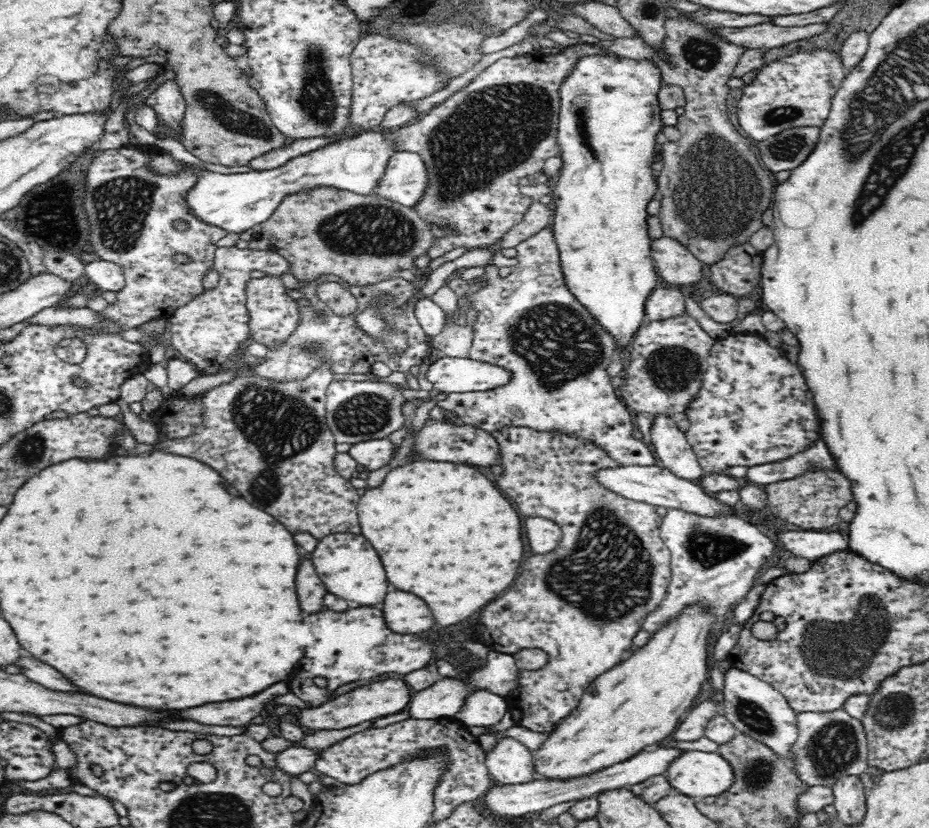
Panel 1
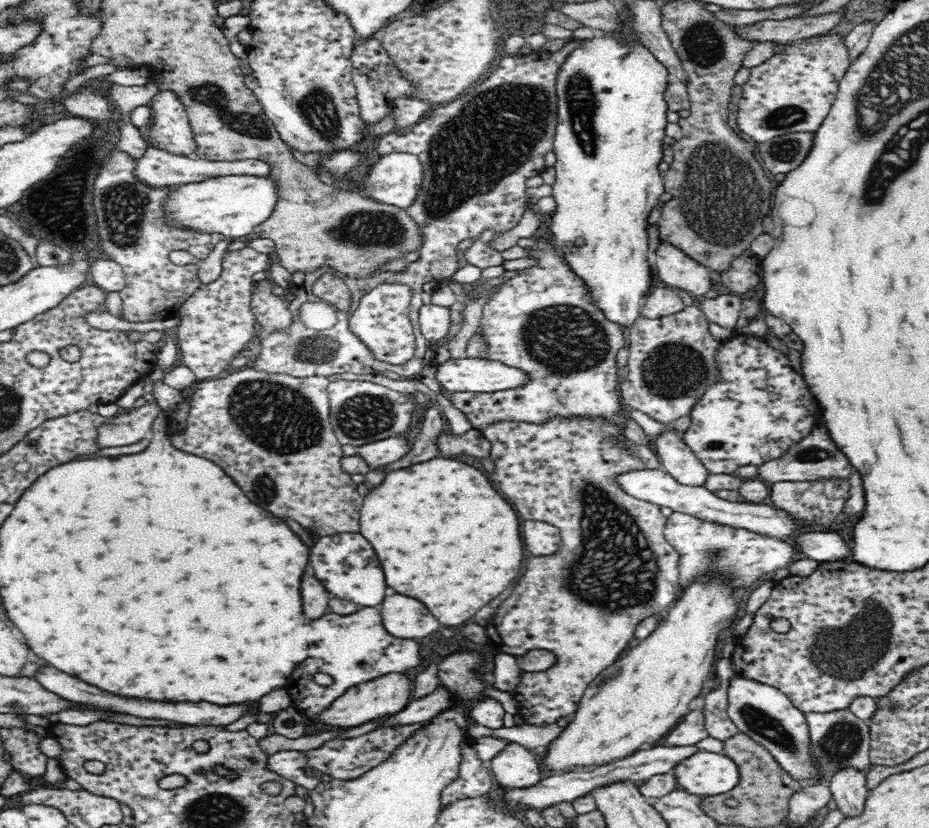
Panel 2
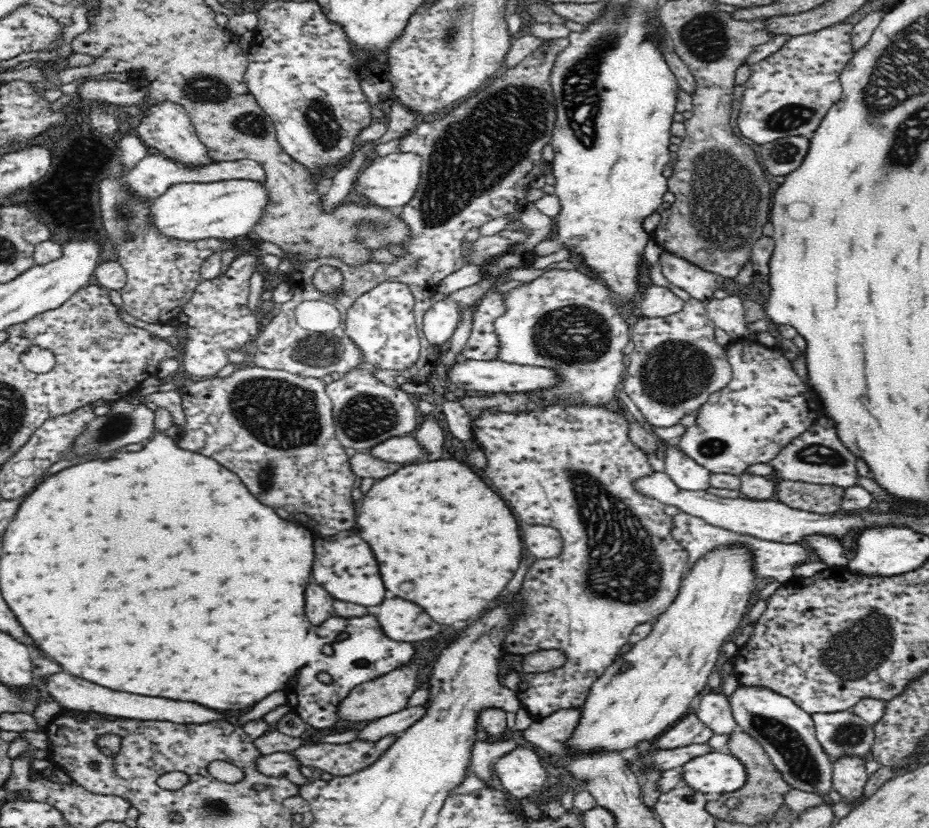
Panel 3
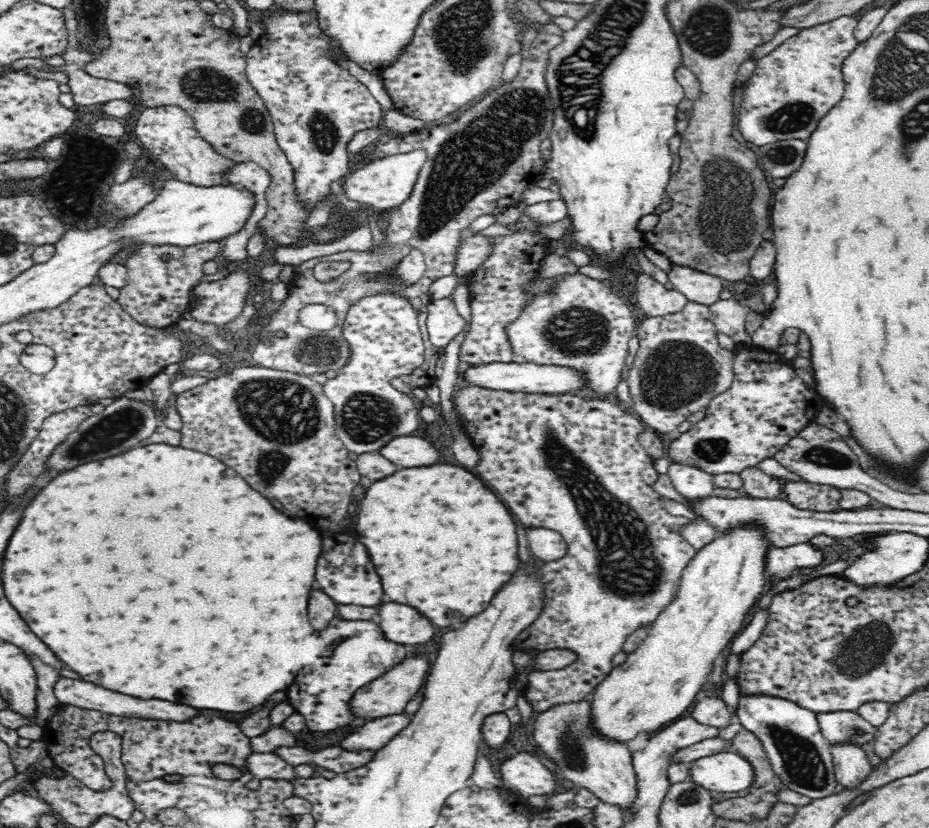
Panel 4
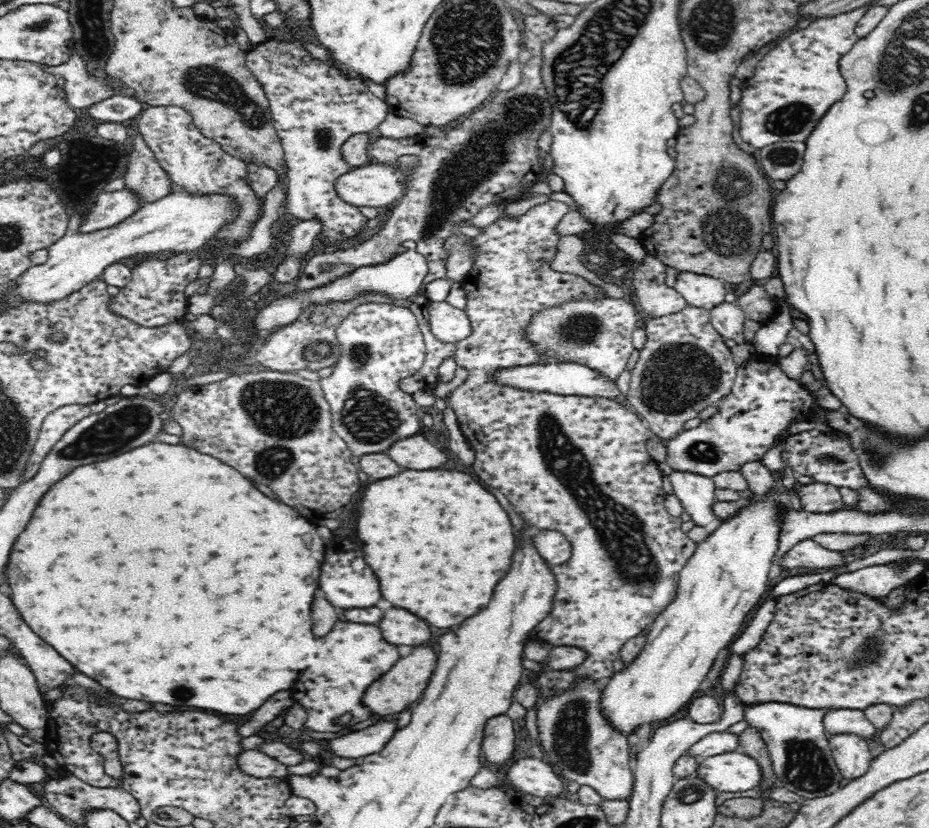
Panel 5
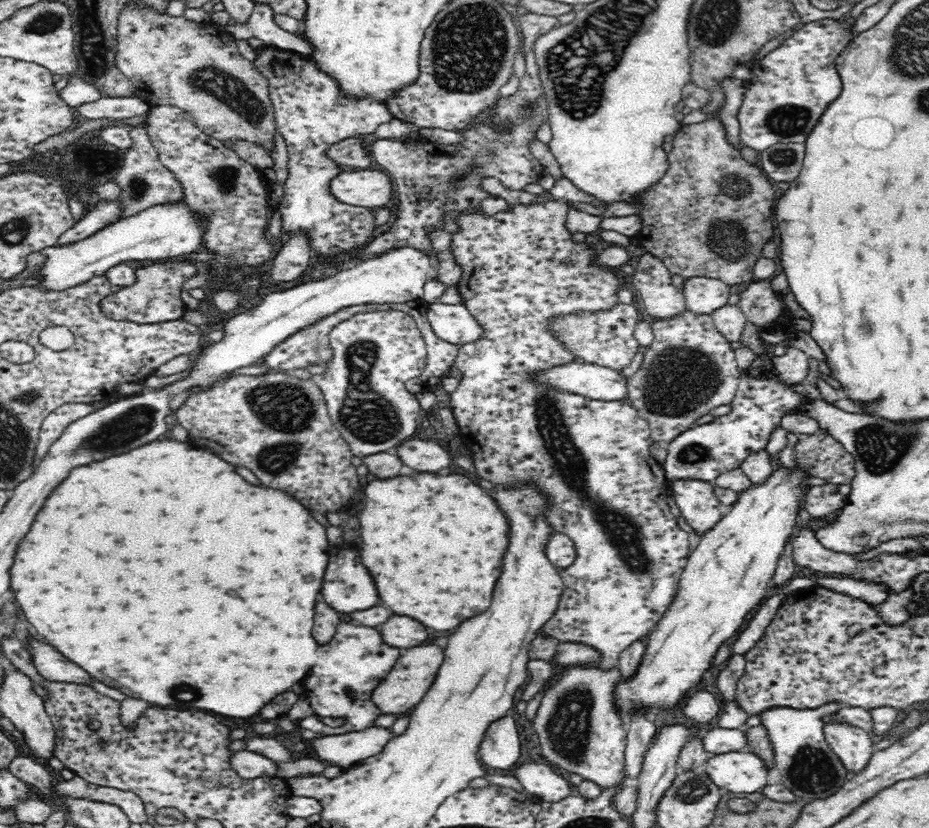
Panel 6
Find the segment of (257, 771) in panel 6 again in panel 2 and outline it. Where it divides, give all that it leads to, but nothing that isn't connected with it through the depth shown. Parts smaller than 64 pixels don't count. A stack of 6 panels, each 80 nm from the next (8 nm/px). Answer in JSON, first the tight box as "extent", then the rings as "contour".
{"extent":[268,750,309,785],"contour":[[[287,750],[269,755],[268,768],[276,771],[280,776],[295,782],[296,785],[308,784],[303,772],[309,768],[305,751]]]}

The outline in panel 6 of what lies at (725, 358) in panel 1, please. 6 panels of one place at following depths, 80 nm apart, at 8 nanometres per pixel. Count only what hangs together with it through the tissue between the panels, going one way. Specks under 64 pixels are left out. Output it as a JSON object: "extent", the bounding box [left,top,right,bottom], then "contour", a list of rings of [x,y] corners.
{"extent":[661,368,810,483],"contour":[[[773,368],[756,376],[742,371],[727,414],[706,425],[689,428],[665,444],[667,457],[661,465],[668,483],[678,480],[713,482],[716,476],[740,467],[746,458],[766,448],[770,435],[780,427],[783,416],[801,414],[803,406],[809,402],[810,399],[800,396],[794,385],[786,384]]]}

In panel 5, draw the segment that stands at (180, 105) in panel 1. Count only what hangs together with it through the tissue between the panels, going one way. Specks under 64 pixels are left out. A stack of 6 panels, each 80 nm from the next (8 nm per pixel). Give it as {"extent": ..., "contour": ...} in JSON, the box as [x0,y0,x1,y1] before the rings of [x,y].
{"extent":[137,106,260,242],"contour":[[[152,106],[137,118],[138,133],[157,159],[158,164],[169,175],[171,181],[190,194],[231,194],[237,198],[238,216],[215,235],[218,242],[246,240],[252,230],[260,206],[254,190],[246,182],[246,162],[226,153],[213,139],[206,138],[194,124],[190,114],[178,106]]]}

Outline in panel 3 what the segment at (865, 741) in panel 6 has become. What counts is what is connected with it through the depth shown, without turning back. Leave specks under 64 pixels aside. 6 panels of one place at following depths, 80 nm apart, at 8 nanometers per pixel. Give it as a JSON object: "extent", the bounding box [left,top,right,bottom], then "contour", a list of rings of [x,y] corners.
{"extent":[832,754,870,810],"contour":[[[842,754],[833,764],[832,789],[848,803],[848,810],[864,801],[866,781],[870,778],[864,764],[862,758],[850,754]]]}

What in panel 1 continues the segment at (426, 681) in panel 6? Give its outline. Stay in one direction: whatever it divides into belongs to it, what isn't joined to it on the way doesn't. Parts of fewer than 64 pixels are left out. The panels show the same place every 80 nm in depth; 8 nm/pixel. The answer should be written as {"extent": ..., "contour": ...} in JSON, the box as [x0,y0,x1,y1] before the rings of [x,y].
{"extent":[296,680,410,730],"contour":[[[390,680],[376,681],[368,683],[368,686],[360,686],[360,688],[354,688],[352,692],[344,694],[344,696],[338,696],[336,700],[329,700],[326,702],[326,706],[308,707],[299,709],[296,715],[296,721],[298,725],[306,726],[306,728],[319,730],[340,730],[357,724],[362,724],[368,720],[374,720],[375,718],[382,718],[382,716],[388,716],[390,712],[396,714],[400,710],[405,710],[410,702],[410,691],[406,686],[404,680]]]}

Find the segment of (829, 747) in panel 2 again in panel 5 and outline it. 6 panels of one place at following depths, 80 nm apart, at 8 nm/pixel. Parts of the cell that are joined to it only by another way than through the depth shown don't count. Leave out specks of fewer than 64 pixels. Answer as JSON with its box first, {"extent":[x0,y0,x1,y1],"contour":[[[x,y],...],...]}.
{"extent":[822,709,875,739],"contour":[[[831,709],[822,718],[826,736],[858,735],[862,739],[874,734],[875,726],[864,716],[862,710]]]}

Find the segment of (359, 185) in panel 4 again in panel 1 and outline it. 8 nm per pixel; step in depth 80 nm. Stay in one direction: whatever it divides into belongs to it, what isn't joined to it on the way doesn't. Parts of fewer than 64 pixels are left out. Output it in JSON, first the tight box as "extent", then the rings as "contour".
{"extent":[374,151,430,207],"contour":[[[396,151],[385,166],[382,182],[374,194],[398,205],[414,207],[423,197],[430,175],[423,158],[414,152]]]}

